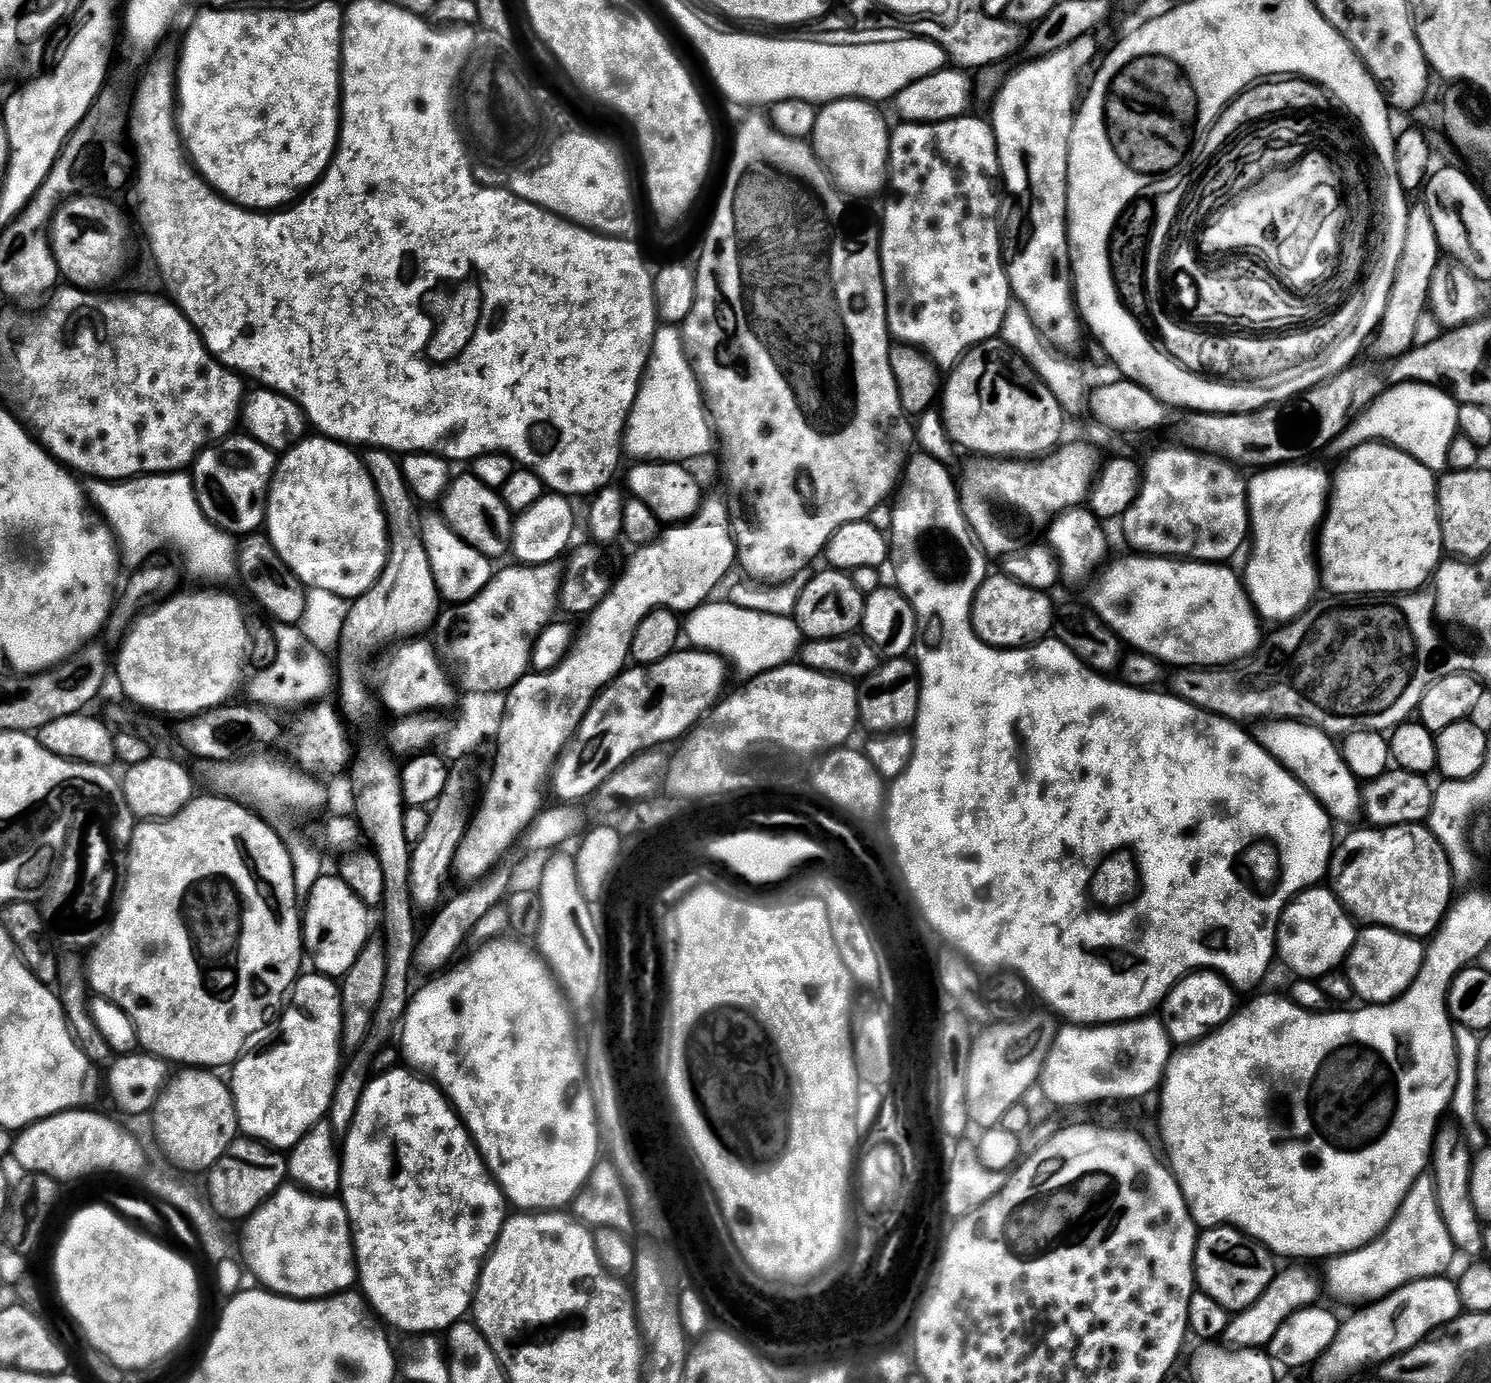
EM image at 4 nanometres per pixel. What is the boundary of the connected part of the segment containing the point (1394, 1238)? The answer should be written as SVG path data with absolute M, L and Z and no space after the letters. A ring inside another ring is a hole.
M1425 1174L1418 1178L1418 1182L1414 1182L1398 1214L1378 1239L1327 1261L1326 1288L1340 1300L1375 1302L1410 1282L1447 1273L1447 1268L1452 1264L1452 1256L1454 1257L1454 1245L1450 1230L1446 1222L1442 1222L1442 1214L1438 1210L1436 1184L1431 1175Z

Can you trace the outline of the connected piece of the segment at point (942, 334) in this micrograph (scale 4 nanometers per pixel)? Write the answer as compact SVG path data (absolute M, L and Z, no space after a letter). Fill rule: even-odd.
M965 114L959 116L957 120L947 120L946 122L938 122L937 124L909 124L907 122L900 122L891 129L890 139L888 141L888 183L887 196L888 201L884 204L884 228L880 232L880 265L882 266L882 274L884 275L884 293L886 294L886 310L888 311L888 330L889 333L897 341L901 343L913 344L921 351L927 353L928 357L932 359L933 364L940 370L951 370L956 367L956 363L960 361L960 357L965 352L969 352L974 346L978 346L987 340L994 340L1000 336L1002 330L1002 322L1006 316L1006 310L1014 303L1012 295L1012 287L1008 281L1008 270L1006 267L1006 256L1002 251L1002 224L1001 221L996 221L1000 216L1000 200L996 197L996 184L998 188L998 181L1001 179L1000 175L1000 159L998 158L998 150L996 149L996 136L992 133L992 125L987 119L975 120L972 114Z

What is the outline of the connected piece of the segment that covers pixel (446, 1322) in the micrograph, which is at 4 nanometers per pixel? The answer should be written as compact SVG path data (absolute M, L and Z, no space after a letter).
M401 1066L390 1070L389 1072L379 1073L375 1078L368 1081L365 1092L361 1096L360 1105L357 1113L354 1114L352 1125L349 1126L347 1135L342 1140L342 1182L340 1183L339 1195L342 1197L344 1208L348 1212L348 1220L352 1224L352 1244L356 1247L356 1270L358 1273L358 1288L365 1300L368 1301L373 1312L389 1329L397 1328L400 1332L420 1332L418 1334L444 1334L448 1329L453 1328L455 1324L461 1323L471 1313L472 1305L476 1299L476 1288L480 1284L480 1271L484 1268L484 1262L492 1248L496 1244L496 1239L500 1237L500 1232L504 1229L504 1221L509 1215L510 1208L504 1199L504 1192L500 1189L500 1185L496 1183L491 1172L488 1171L488 1165L484 1163L484 1157L480 1155L480 1149L477 1148L475 1140L467 1128L464 1127L464 1121L456 1115L456 1109L452 1107L447 1096L432 1083L431 1079L425 1078L423 1075L417 1074L415 1071L409 1070L407 1067Z

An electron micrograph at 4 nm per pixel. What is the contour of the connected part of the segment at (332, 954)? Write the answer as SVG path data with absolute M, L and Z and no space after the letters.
M325 874L318 882L314 882L314 890L310 890L302 908L302 935L307 955L312 955L312 964L316 967L313 969L319 975L342 978L348 973L350 966L354 966L354 958L362 954L362 946L366 946L370 938L368 916L370 916L369 908L361 902L358 894L354 894L354 890L350 890L350 886L346 886L346 882L341 880L339 875Z

